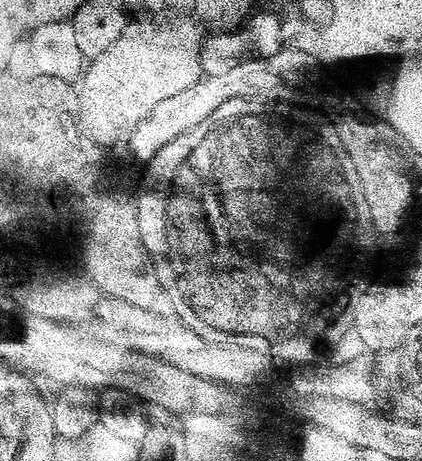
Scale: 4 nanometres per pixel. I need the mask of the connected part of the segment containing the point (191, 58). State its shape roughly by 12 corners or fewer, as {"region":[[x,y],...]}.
{"region":[[195,17],[129,21],[79,79],[80,126],[111,148],[202,77]]}

